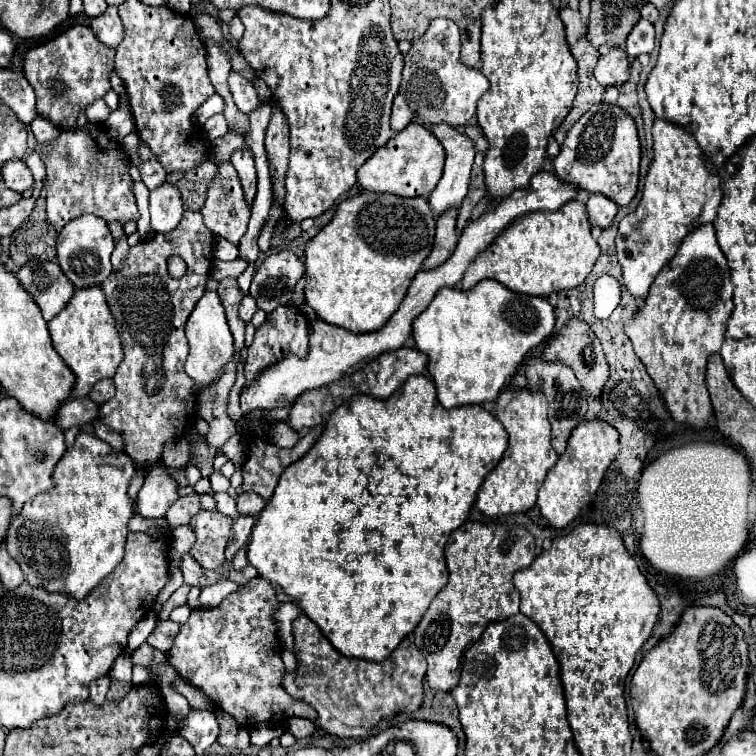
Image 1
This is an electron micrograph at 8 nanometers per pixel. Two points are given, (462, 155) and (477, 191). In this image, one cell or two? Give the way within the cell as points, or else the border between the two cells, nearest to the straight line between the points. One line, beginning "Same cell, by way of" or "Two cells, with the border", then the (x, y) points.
Two cells, with the border (459, 208), (462, 206), (463, 200), (466, 198), (466, 195), (469, 191), (469, 184), (471, 183), (471, 172), (473, 169), (475, 152)

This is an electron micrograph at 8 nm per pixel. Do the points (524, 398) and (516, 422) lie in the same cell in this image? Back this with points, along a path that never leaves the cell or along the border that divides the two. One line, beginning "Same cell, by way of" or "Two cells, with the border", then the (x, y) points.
Same cell, by way of (526, 411)

